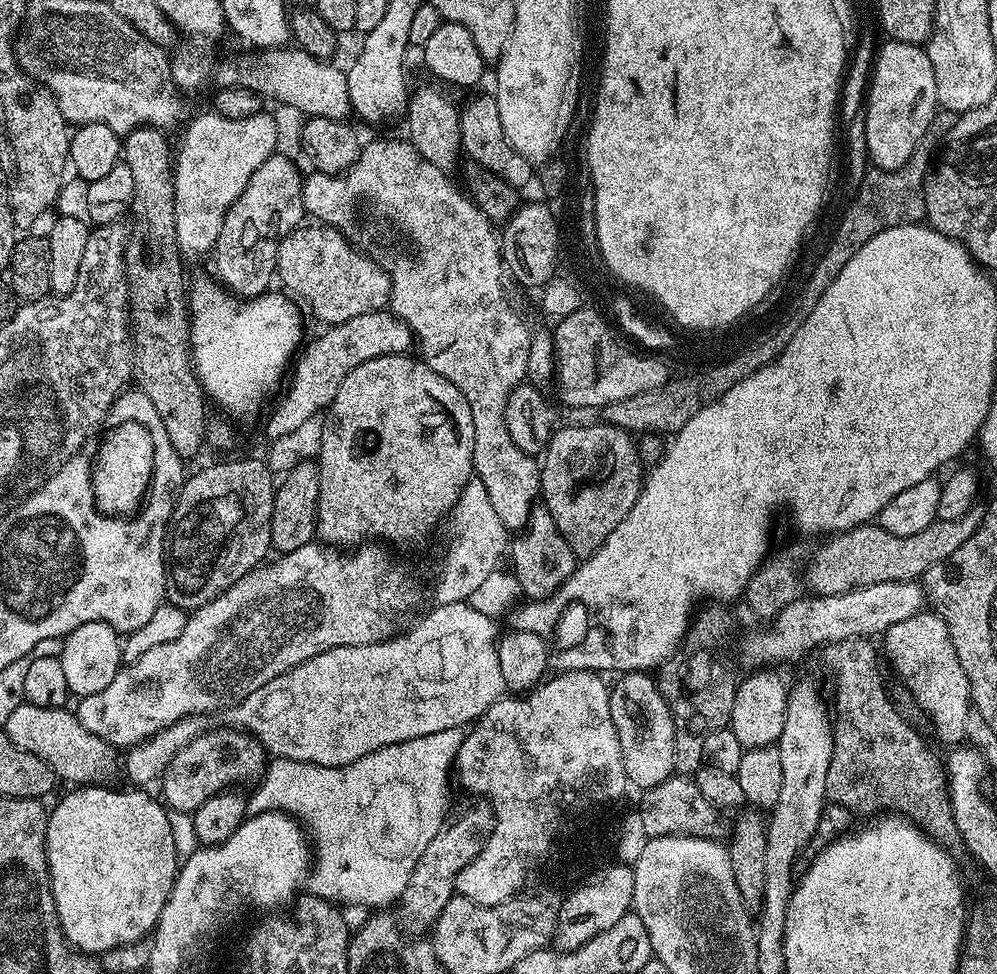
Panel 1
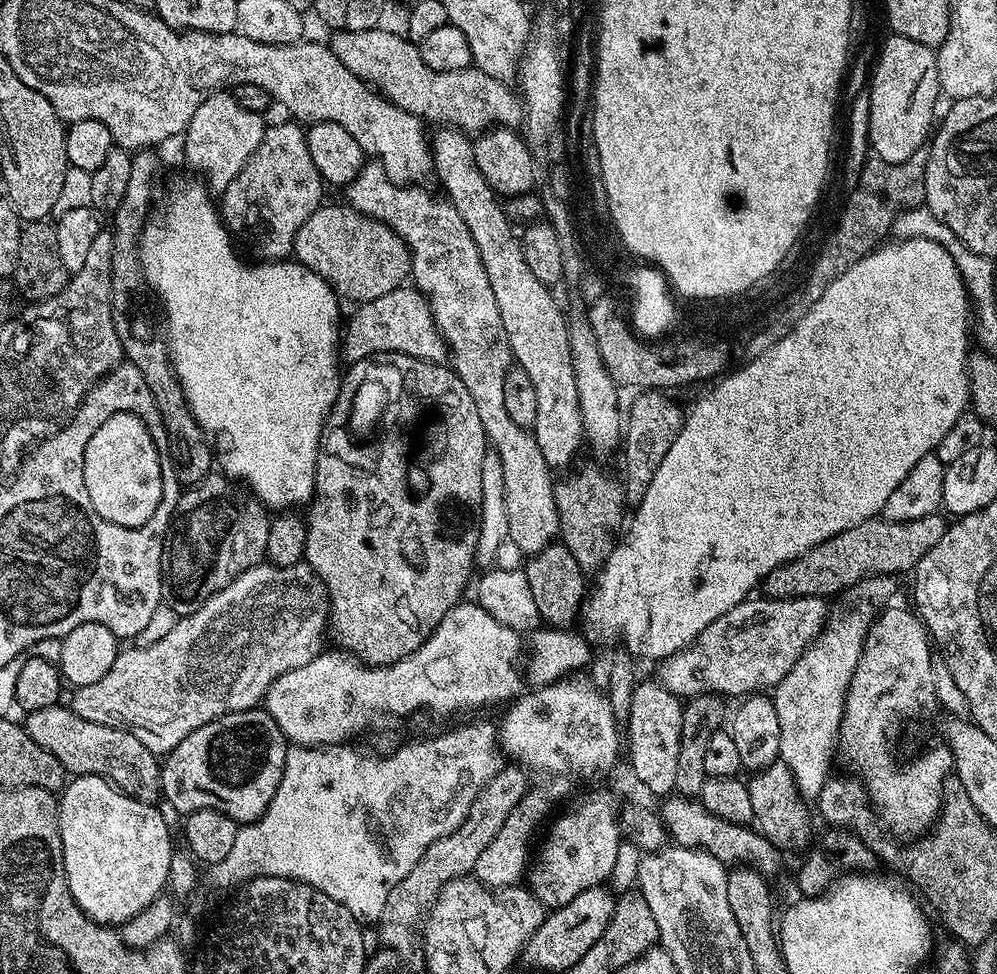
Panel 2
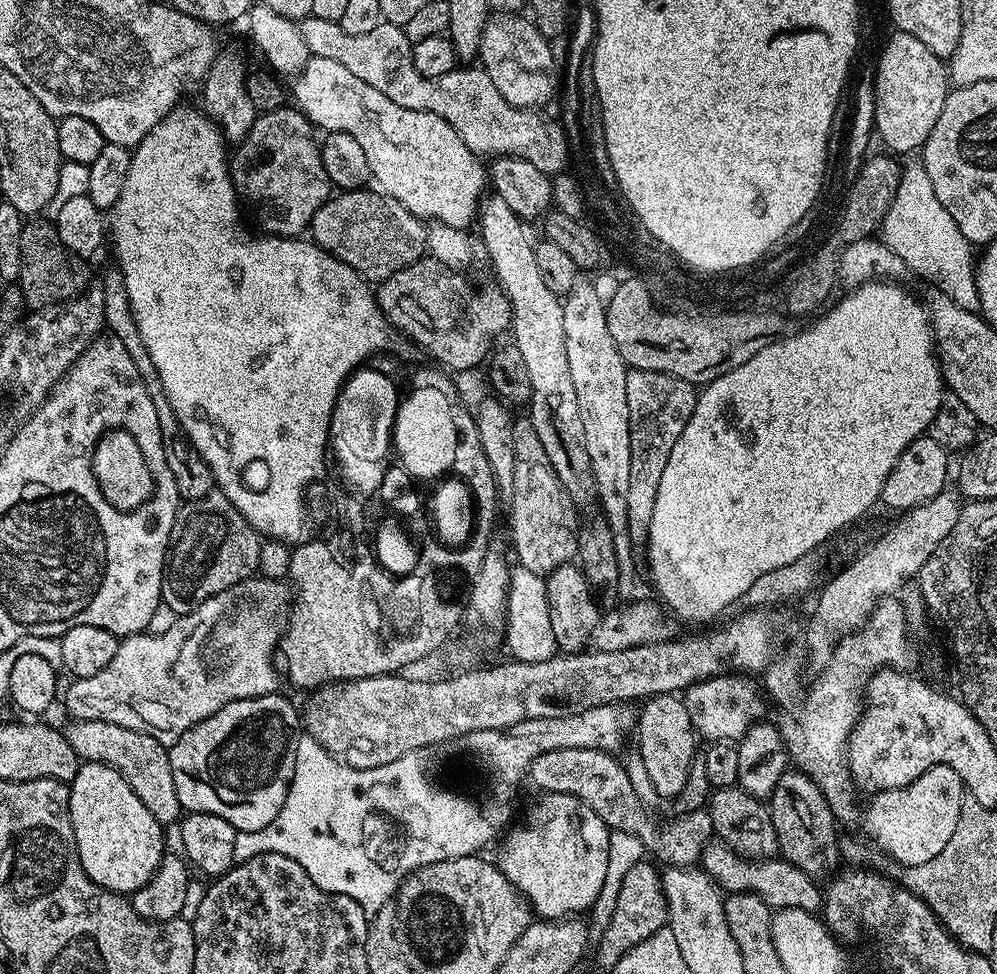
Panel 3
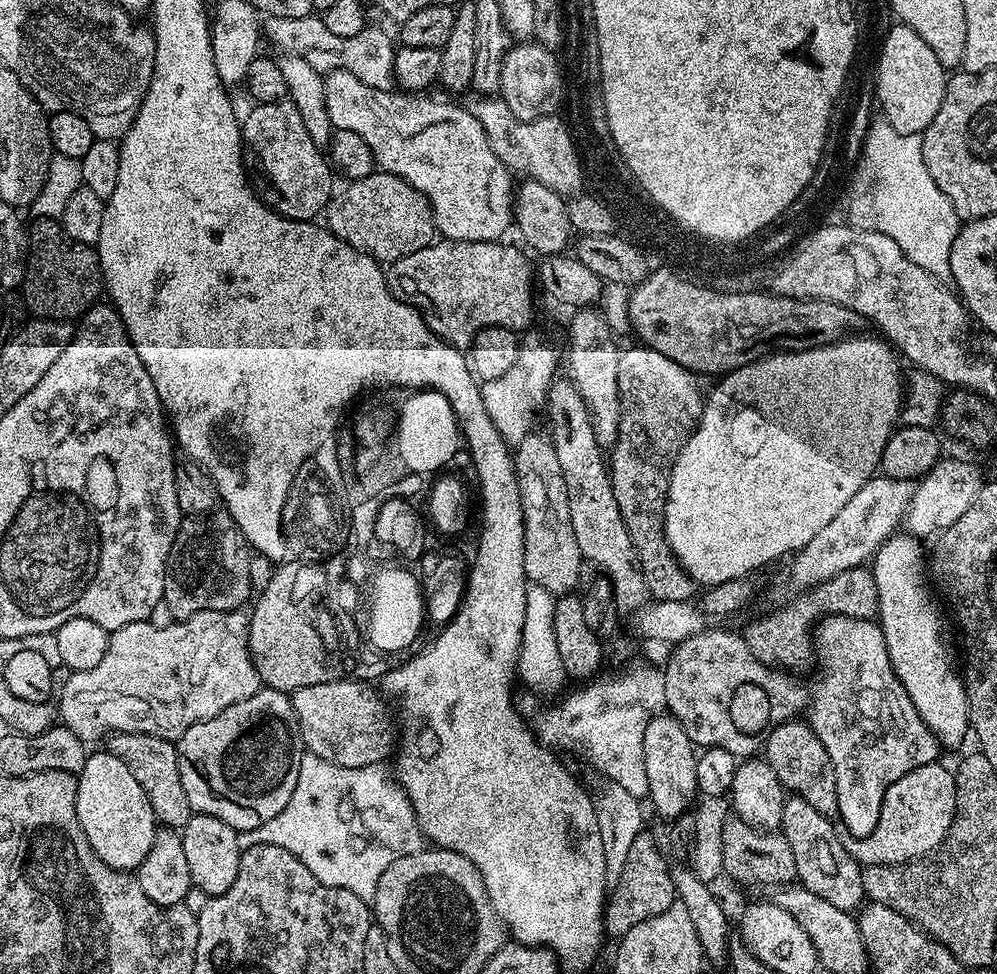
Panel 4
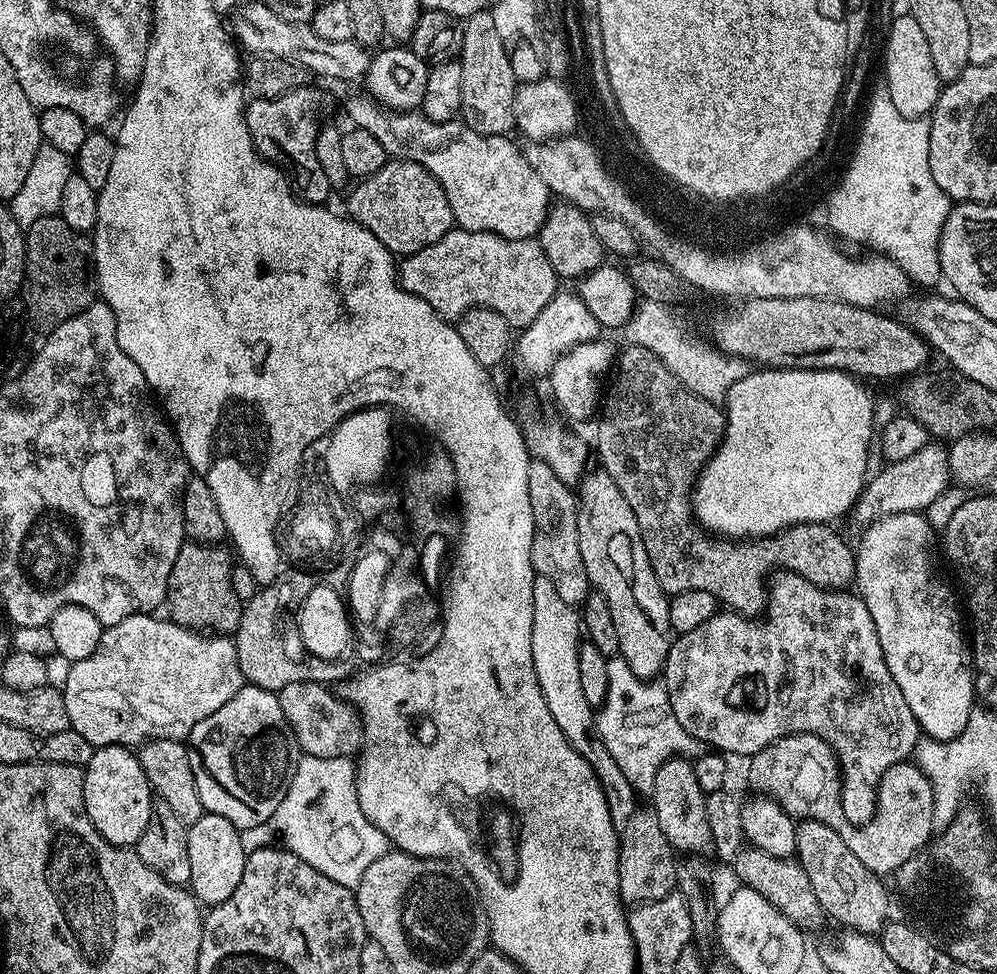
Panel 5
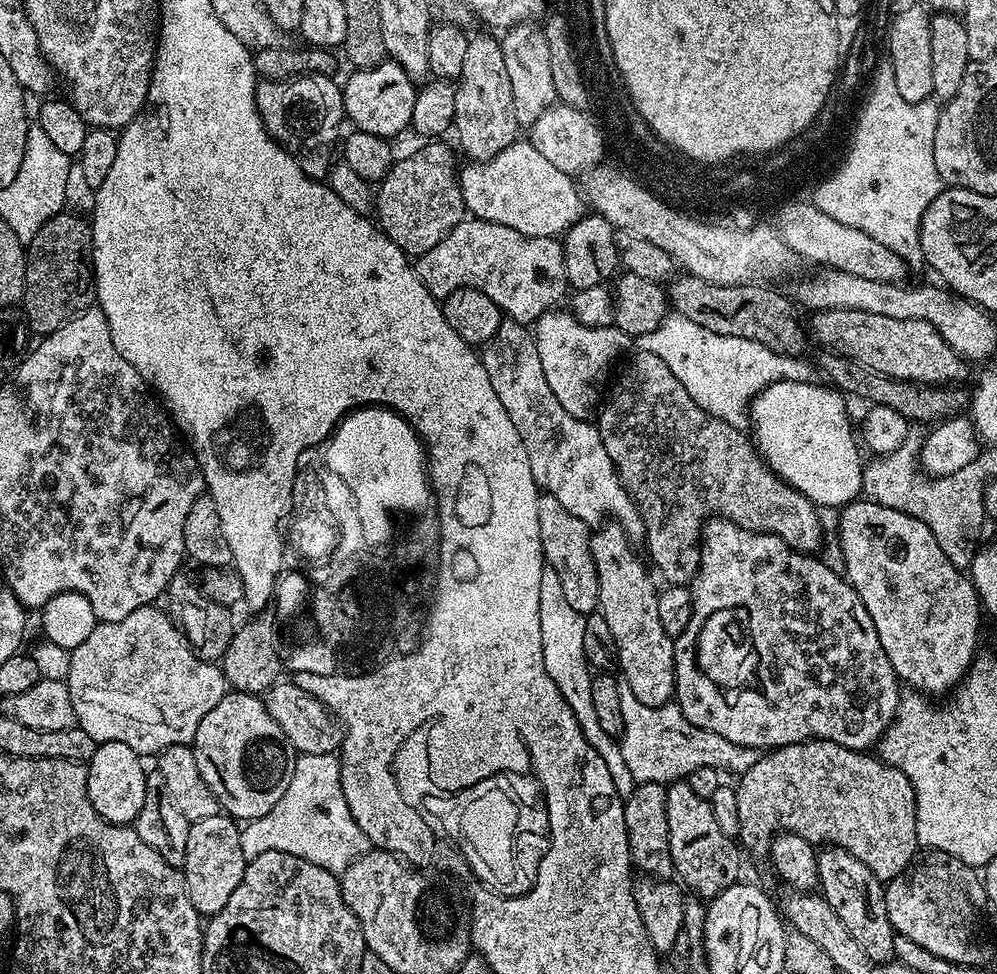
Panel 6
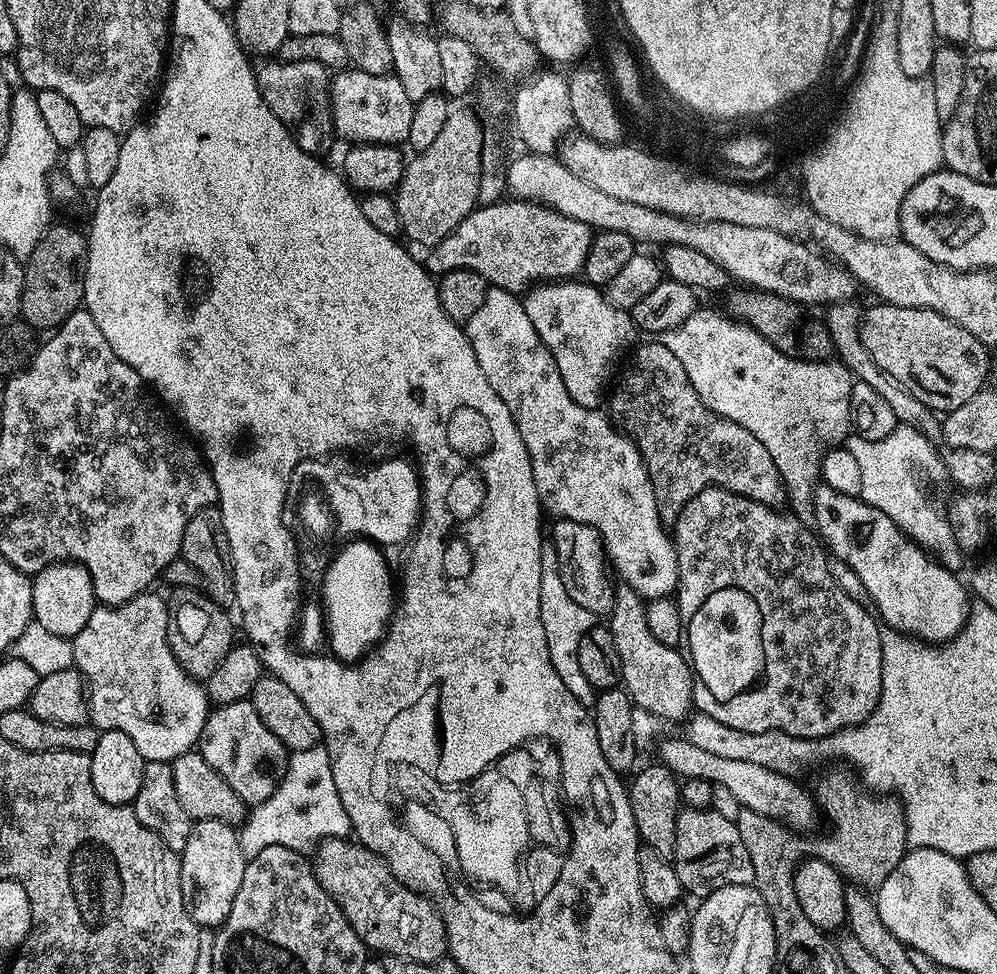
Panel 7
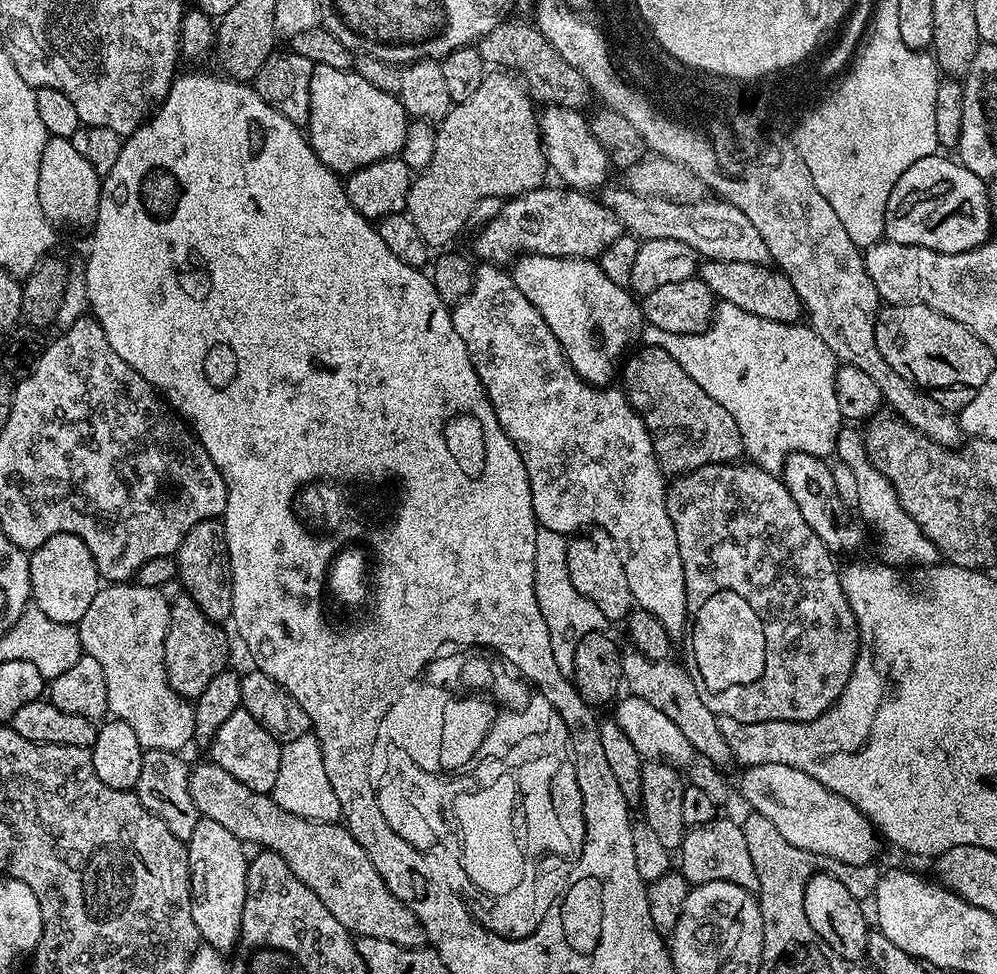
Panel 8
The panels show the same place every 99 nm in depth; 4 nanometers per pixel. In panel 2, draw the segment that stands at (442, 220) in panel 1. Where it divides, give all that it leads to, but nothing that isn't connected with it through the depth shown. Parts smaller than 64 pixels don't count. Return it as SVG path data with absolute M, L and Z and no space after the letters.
M379 162L365 163L363 170L358 174L358 178L354 178L354 182L346 185L346 203L348 207L356 212L360 212L363 216L369 216L371 220L380 220L383 224L388 225L400 235L404 240L404 245L408 248L408 253L412 255L412 271L410 273L410 280L415 287L419 288L421 292L425 293L428 298L428 307L432 310L432 321L439 328L440 333L444 335L444 340L447 342L450 349L450 367L453 372L458 374L458 378L462 378L462 386L466 386L466 390L470 394L470 398L474 398L474 406L478 406L478 418L482 418L482 426L488 435L488 442L491 451L498 454L498 458L502 462L502 482L504 483L504 494L506 498L506 510L508 511L508 540L513 544L518 551L524 552L525 557L530 557L535 552L540 552L547 546L553 543L560 535L559 512L558 506L555 504L555 488L556 484L552 476L554 476L553 469L549 468L546 458L542 458L542 450L538 450L538 442L535 435L529 429L518 426L518 422L514 422L510 418L510 414L506 414L506 405L502 399L502 382L506 378L508 369L513 367L514 361L512 358L512 350L508 346L508 339L504 333L502 326L502 318L498 310L498 302L494 302L494 290L490 290L490 278L486 278L486 270L482 266L482 258L478 254L478 246L474 246L474 238L470 238L470 230L466 230L466 222L462 222L462 214L458 214L458 210L454 210L454 206L449 204L447 199L435 196L432 192L427 192L426 189L420 188L424 186L413 186L411 184L395 184L393 180L389 180L384 172L384 165Z

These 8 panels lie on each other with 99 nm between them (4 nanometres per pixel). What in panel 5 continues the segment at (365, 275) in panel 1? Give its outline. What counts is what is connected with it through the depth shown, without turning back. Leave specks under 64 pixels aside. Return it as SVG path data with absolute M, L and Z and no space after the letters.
M389 159L378 174L365 176L357 184L348 196L347 215L370 230L397 257L409 256L438 242L454 227L442 186L416 160Z

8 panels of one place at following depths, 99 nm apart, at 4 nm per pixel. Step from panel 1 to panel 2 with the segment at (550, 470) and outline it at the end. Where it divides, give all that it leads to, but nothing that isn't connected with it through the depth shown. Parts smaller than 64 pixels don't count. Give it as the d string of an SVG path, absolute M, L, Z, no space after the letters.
M584 466L556 484L555 504L559 512L560 542L570 550L586 574L599 571L618 538L616 530L622 518L621 512L626 508L623 483L596 466Z

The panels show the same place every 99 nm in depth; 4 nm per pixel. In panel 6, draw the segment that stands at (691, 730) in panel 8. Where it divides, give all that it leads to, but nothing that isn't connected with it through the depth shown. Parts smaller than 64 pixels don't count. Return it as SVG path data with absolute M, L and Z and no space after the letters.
M601 523L591 537L590 554L594 558L594 570L598 570L598 612L610 626L616 644L615 659L618 666L620 664L619 675L623 683L630 686L638 702L646 702L646 706L655 708L667 704L676 690L676 645L673 637L662 630L662 622L658 622L658 584L652 581L653 573L646 567L642 556L640 561L639 554L632 549L635 548L633 541L620 524Z

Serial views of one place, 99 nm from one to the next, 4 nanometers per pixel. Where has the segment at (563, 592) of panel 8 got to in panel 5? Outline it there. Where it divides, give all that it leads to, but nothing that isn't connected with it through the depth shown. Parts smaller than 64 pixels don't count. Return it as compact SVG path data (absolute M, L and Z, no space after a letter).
M537 576L534 582L534 626L530 630L530 654L534 658L534 674L538 678L542 698L546 698L546 706L550 706L550 714L554 714L554 722L558 722L558 730L566 734L570 746L586 759L595 772L606 798L607 809L610 810L611 821L619 830L630 820L630 815L636 812L638 794L596 733L594 708L583 696L582 685L578 679L578 650L581 642L581 613L577 605L567 604L558 595L558 589L554 582L550 582L550 578Z

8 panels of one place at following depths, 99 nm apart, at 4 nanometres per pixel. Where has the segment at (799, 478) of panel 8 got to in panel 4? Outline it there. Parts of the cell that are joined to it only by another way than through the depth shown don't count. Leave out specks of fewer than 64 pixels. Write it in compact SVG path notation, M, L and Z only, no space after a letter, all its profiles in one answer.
M900 535L889 536L870 561L874 586L878 588L878 623L894 674L902 682L906 694L910 694L914 710L918 710L922 722L926 722L939 744L945 749L956 748L970 736L964 678L958 671L958 664L956 668L948 657L948 648L944 645L944 620L930 583L926 548L924 552L920 545L923 543L917 537Z

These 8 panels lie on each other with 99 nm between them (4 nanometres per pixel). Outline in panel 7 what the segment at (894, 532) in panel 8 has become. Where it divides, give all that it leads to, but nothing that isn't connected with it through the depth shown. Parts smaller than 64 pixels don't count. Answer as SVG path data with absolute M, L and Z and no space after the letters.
M897 423L886 438L867 440L865 436L849 435L846 447L850 454L854 454L858 470L862 473L859 499L874 506L874 510L882 510L882 514L886 514L886 518L901 528L931 559L959 573L964 564L965 549L956 540L949 513L944 513L924 489L927 480L944 480L946 476L944 461L938 452L936 456L937 445L928 440L920 427Z

